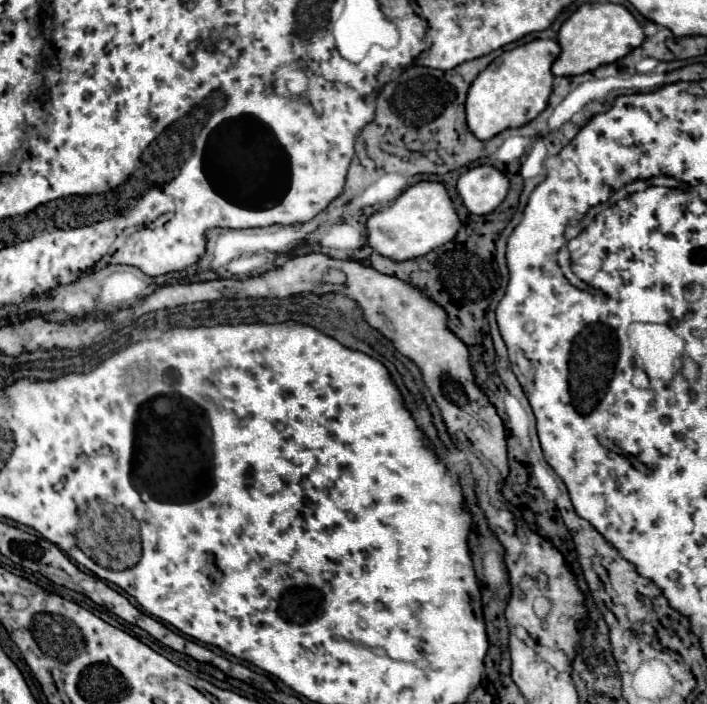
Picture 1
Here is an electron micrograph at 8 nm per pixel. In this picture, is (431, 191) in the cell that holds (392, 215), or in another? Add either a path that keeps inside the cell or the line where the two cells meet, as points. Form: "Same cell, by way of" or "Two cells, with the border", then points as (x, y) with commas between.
Same cell, by way of (411, 201)

